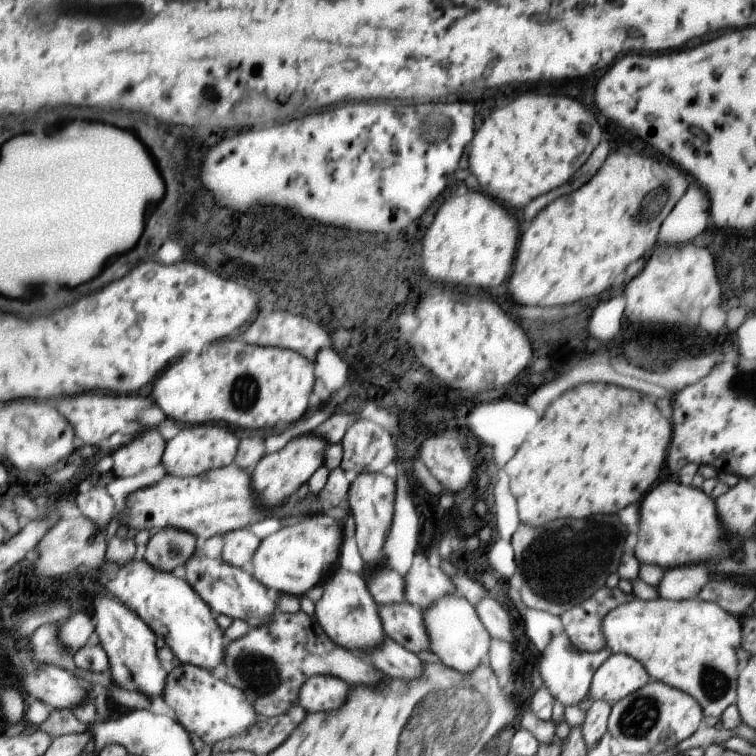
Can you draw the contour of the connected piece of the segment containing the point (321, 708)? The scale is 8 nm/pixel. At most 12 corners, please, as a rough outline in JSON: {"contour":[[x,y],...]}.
{"contour":[[313,676],[297,705],[306,714],[341,708],[351,687],[337,676]]}

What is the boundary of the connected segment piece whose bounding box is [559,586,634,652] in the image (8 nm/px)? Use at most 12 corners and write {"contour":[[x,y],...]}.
{"contour":[[603,588],[560,614],[579,651],[604,648],[601,621],[634,595]]}

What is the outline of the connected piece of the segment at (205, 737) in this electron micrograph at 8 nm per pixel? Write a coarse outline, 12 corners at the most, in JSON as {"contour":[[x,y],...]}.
{"contour":[[180,664],[164,702],[204,744],[247,733],[258,712],[233,683]]}

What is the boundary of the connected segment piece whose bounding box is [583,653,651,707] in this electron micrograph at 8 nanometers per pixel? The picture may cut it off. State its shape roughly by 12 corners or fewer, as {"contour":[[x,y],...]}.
{"contour":[[611,653],[589,685],[595,700],[613,704],[651,680],[644,665]]}

